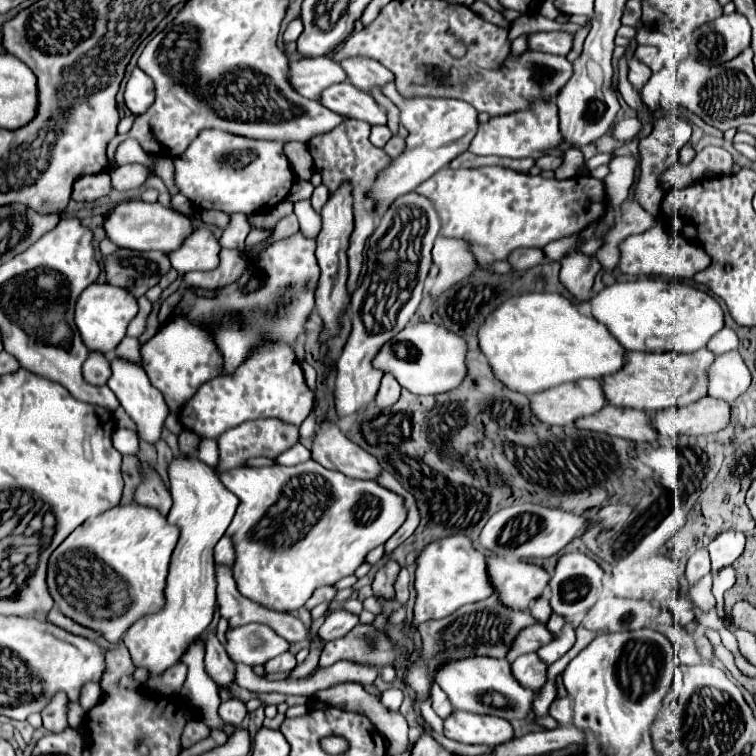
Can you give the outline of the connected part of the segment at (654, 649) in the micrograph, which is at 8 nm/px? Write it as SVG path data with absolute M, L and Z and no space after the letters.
M637 629L637 631L619 631L611 635L597 635L589 643L589 647L583 649L561 673L563 685L573 699L573 725L579 731L583 731L591 739L591 743L597 743L613 751L625 751L625 753L633 751L643 741L653 721L657 719L661 703L671 689L675 667L677 667L675 649L671 641L659 631Z

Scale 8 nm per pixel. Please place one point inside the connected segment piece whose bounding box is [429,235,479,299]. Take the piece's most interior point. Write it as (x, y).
(454, 257)

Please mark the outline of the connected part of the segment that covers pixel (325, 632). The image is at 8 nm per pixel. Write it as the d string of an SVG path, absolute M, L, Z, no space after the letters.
M337 609L337 611L333 611L333 613L325 619L325 623L319 627L319 637L321 637L323 641L339 639L339 637L347 635L357 623L359 623L357 615Z

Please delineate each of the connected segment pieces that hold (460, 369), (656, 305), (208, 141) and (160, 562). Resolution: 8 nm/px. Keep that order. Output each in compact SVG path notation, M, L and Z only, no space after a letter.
M417 323L397 333L375 357L375 367L393 373L401 387L415 395L439 395L453 391L467 377L467 343L461 335L435 323Z
M645 277L605 287L591 299L593 317L603 323L627 351L691 353L707 347L709 339L725 327L721 305L705 291L685 281Z
M201 131L187 151L173 159L175 187L195 207L219 209L223 213L251 215L265 205L275 205L287 197L295 183L291 163L283 151L285 143L243 139L225 131Z
M137 503L117 505L97 515L95 519L79 525L51 553L49 569L47 569L49 593L63 615L67 615L69 619L75 619L79 625L91 627L103 633L103 637L109 643L121 643L121 635L129 629L131 623L163 607L165 577L167 577L169 559L177 545L177 539L179 539L179 529L167 523L167 517L163 517L153 507L145 507Z

